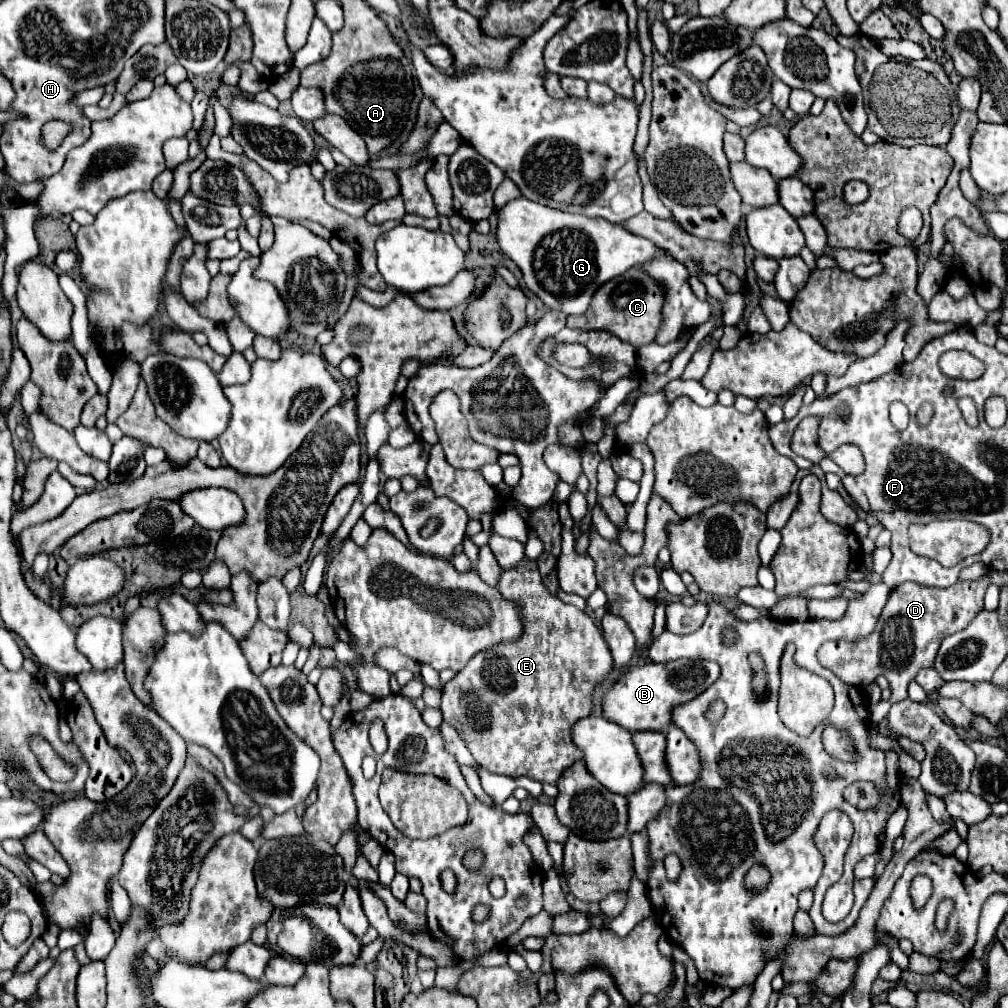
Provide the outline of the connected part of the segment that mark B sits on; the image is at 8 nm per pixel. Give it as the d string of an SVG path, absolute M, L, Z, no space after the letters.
M677 659L671 663L641 663L631 667L623 677L607 691L603 699L605 715L619 723L623 729L637 731L663 731L671 725L673 707L683 705L703 693L719 679L719 665L713 661L693 661L693 659Z

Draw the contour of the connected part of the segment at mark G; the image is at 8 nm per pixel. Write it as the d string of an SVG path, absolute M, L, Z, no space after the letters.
M519 197L509 201L507 207L499 211L499 227L497 241L501 251L521 269L525 285L549 307L567 315L583 315L589 307L593 293L613 277L623 275L627 269L637 267L639 263L651 259L659 247L645 237L629 233L623 225L609 223L605 219L591 219L579 213L567 213L559 209L545 207L527 197Z

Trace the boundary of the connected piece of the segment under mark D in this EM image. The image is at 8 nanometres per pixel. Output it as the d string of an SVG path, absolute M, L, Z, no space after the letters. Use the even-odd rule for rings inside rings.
M987 575L981 581L963 581L947 589L925 587L911 581L897 585L895 589L891 589L891 595L887 599L887 605L883 607L873 637L855 643L827 643L823 649L819 649L819 661L823 667L831 669L839 679L855 687L865 687L879 675L883 675L889 681L893 691L891 698L869 705L871 722L880 723L893 703L907 699L907 687L915 679L915 675L925 667L933 667L941 641L965 629L983 609L983 593L987 585Z

